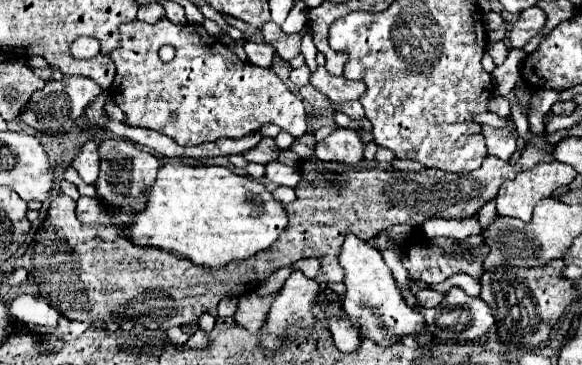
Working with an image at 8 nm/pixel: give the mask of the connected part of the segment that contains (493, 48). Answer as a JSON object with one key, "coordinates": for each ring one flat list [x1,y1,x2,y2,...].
{"coordinates":[[500,41,488,46,487,52,492,57,496,66,498,66,506,60,509,48,503,41]]}

